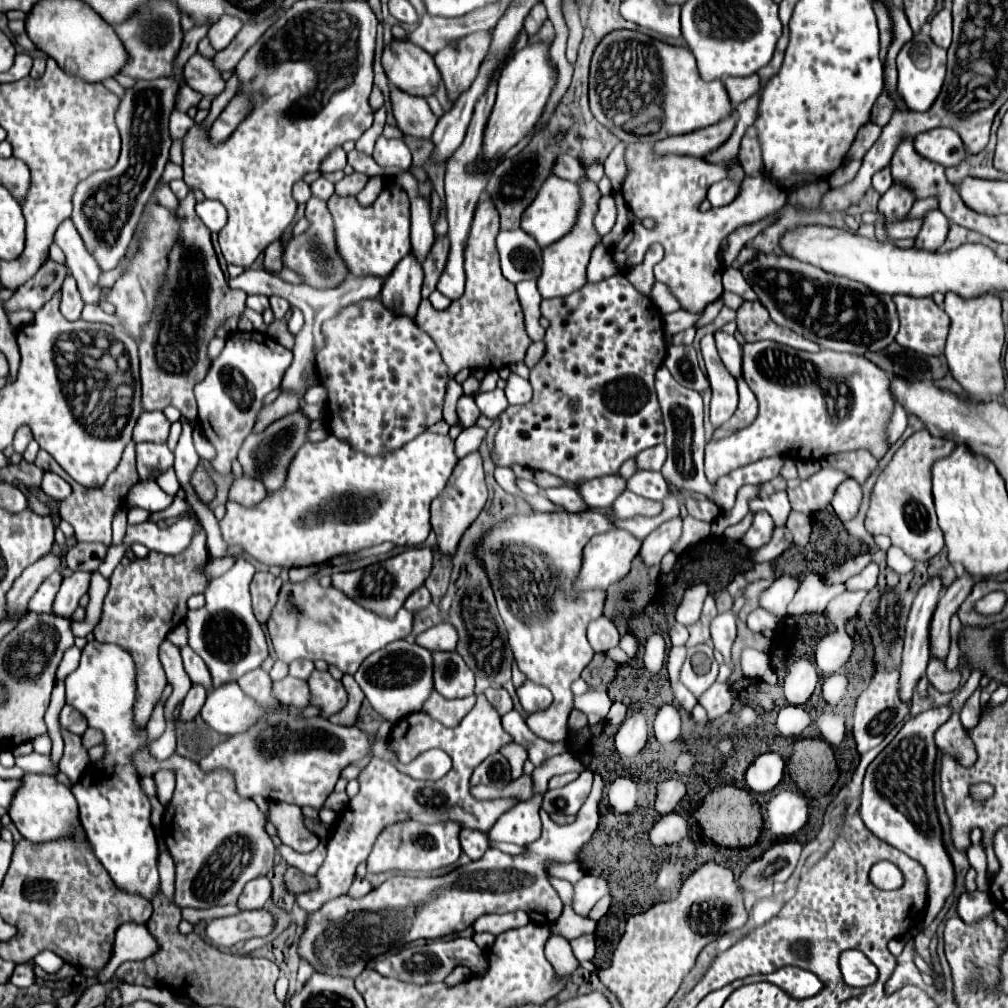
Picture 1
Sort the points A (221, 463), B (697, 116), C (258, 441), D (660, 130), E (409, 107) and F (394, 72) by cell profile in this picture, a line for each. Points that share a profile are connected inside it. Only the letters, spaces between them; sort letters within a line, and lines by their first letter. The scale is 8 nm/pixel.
A
B D
C
E
F

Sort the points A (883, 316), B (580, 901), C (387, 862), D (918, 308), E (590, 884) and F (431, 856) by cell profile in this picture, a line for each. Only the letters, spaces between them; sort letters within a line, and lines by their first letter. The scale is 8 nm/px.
A
B E
C F
D

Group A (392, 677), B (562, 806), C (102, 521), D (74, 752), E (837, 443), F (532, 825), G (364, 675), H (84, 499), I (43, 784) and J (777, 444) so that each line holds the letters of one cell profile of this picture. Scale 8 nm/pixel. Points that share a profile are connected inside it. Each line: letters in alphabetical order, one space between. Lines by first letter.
A G
B
C H
D
E J
F
I

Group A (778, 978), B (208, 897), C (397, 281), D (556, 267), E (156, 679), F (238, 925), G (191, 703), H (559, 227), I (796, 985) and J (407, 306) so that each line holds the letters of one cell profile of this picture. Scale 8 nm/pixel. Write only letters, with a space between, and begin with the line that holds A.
A I
B
C J
D
E
F
G
H

